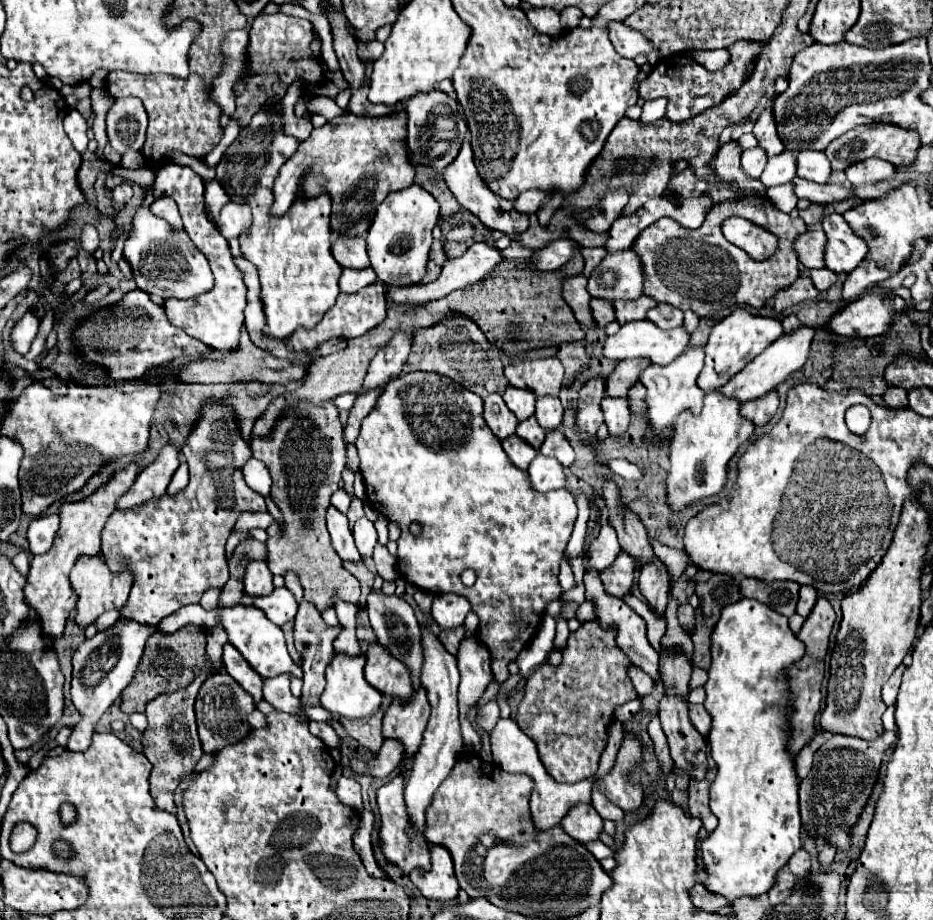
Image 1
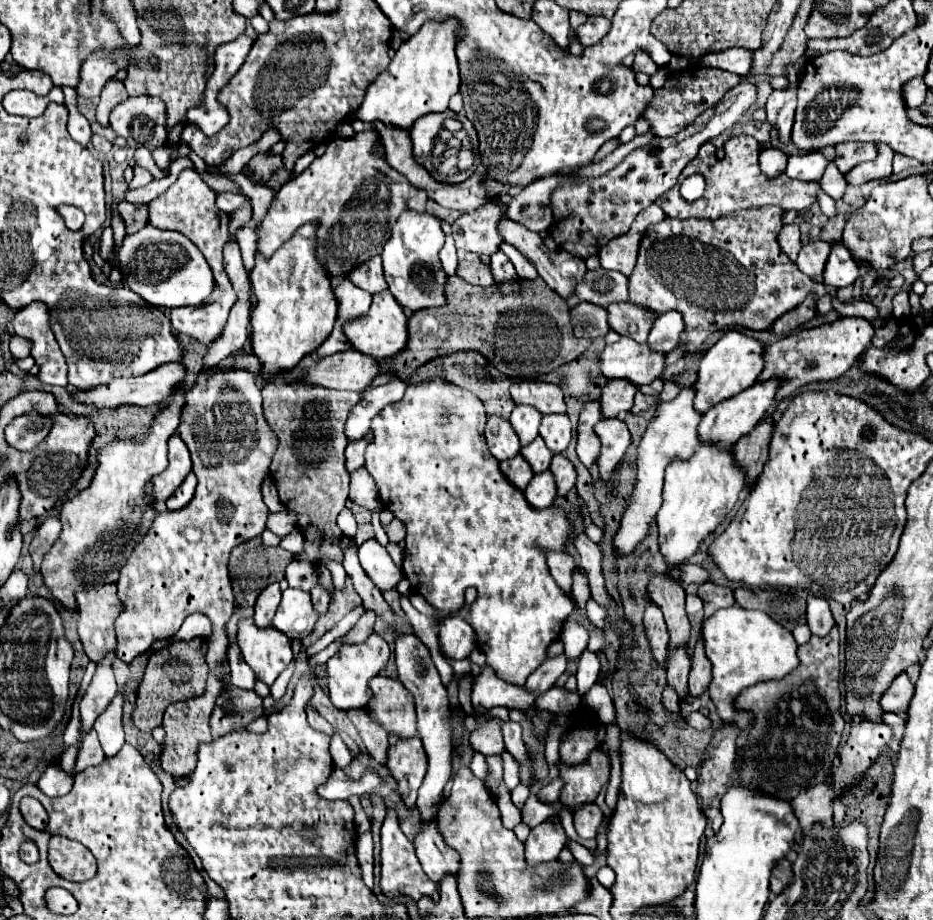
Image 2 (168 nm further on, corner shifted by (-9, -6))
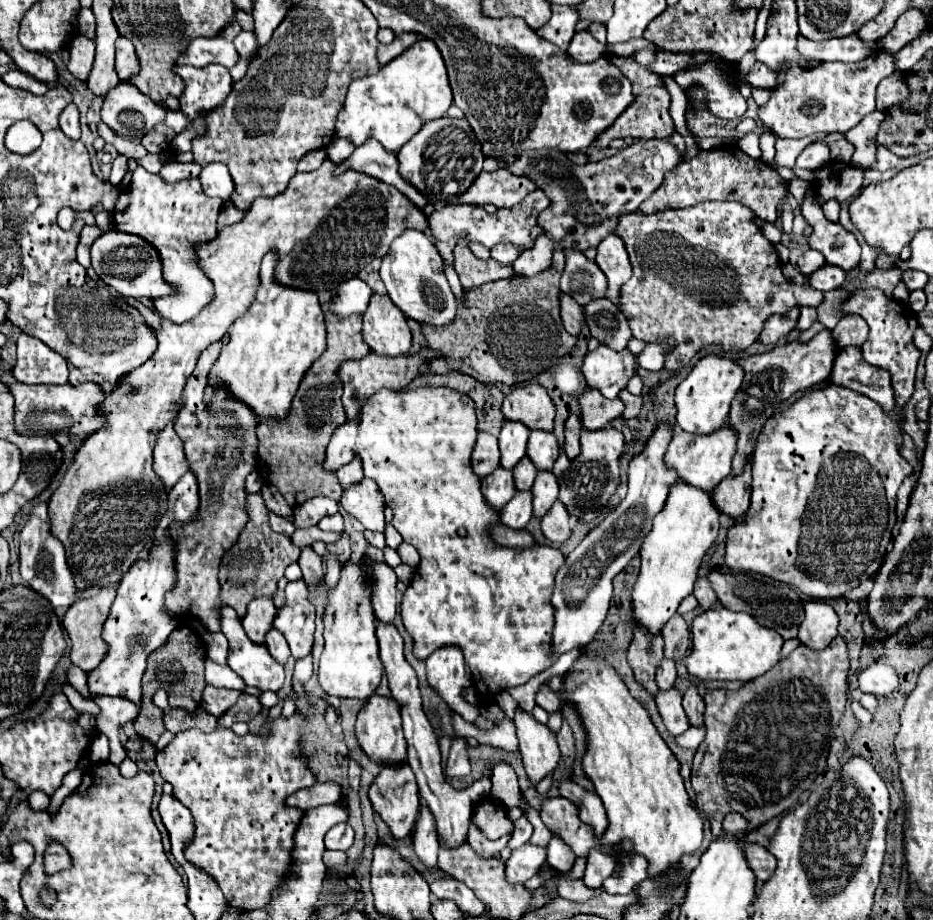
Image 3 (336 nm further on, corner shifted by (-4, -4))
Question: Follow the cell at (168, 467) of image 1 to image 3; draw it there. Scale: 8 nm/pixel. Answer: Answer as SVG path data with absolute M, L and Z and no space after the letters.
M167 425L153 449L153 471L163 481L165 489L171 489L187 469L183 441L177 437L173 425Z

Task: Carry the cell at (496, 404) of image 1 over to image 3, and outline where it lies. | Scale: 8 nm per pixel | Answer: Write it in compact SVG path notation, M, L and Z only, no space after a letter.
M479 431L475 449L473 449L473 469L479 477L485 477L493 473L493 469L499 465L499 449L497 449L497 437L491 433Z

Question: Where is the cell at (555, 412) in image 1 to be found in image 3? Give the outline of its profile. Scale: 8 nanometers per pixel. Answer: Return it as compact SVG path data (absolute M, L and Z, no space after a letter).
M541 429L531 431L527 441L527 455L537 465L537 469L553 469L553 463L559 455L555 433L541 433Z

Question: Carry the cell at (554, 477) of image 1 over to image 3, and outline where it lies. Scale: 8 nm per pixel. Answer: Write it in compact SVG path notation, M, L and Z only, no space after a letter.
M515 493L515 497L501 509L503 525L511 525L511 529L523 529L533 517L533 493Z

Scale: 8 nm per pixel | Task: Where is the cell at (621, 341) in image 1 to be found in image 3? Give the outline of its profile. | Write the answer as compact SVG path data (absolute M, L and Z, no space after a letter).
M601 345L585 355L581 371L589 387L599 389L607 399L615 399L635 375L635 365L637 357L629 349L613 351Z

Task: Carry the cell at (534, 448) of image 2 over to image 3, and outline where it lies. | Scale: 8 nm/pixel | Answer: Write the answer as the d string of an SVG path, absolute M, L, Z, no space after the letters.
M525 455L519 465L513 469L513 475L515 475L515 487L519 491L523 489L531 489L533 481L535 481L535 475L537 475L537 467L533 465L533 461L529 461L529 457Z

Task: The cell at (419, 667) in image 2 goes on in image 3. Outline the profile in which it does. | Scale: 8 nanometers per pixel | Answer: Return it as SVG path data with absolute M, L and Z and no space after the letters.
M421 801L421 805L419 805L417 823L413 829L413 843L415 843L415 851L417 851L419 859L427 867L437 867L439 837L437 837L437 829L435 829L435 817L433 817L431 809L427 809L425 801Z

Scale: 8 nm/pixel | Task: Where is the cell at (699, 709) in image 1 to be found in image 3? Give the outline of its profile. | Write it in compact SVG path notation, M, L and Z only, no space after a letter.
M671 689L667 693L657 693L657 707L659 707L659 713L671 735L677 737L689 729L689 721L685 717L685 711L681 705L681 695L675 689Z

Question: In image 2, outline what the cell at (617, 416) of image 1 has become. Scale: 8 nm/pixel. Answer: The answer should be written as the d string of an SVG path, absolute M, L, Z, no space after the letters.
M600 419L594 425L594 433L602 441L602 451L596 459L598 465L598 481L608 483L612 479L612 473L616 465L622 461L624 451L630 445L630 433L624 421L620 419Z

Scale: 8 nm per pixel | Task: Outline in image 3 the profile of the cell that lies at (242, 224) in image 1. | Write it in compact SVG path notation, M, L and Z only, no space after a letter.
M221 163L205 165L199 173L199 181L207 197L219 197L223 203L229 203L233 193L233 177L227 165L221 165Z

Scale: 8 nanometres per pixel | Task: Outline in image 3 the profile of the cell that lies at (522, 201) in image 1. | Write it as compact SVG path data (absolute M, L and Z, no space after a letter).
M535 189L521 203L517 203L513 207L501 207L493 215L487 213L479 205L451 203L451 205L439 207L427 219L429 219L429 225L431 225L431 231L433 231L435 239L439 239L439 241L459 239L459 241L465 241L465 243L481 243L487 249L493 249L499 243L511 243L511 245L521 245L525 249L531 249L533 247L531 229L537 225L537 215L547 207L549 207L549 199L545 197L545 193Z

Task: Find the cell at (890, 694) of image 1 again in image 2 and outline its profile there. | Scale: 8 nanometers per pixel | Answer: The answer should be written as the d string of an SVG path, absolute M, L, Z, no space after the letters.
M900 673L894 681L892 681L892 685L882 693L882 697L880 697L880 707L884 709L884 711L896 711L896 709L908 709L908 703L910 703L910 699L912 699L912 693L914 693L914 689L912 689L912 685L910 685L910 681L908 681L908 675L906 673Z

